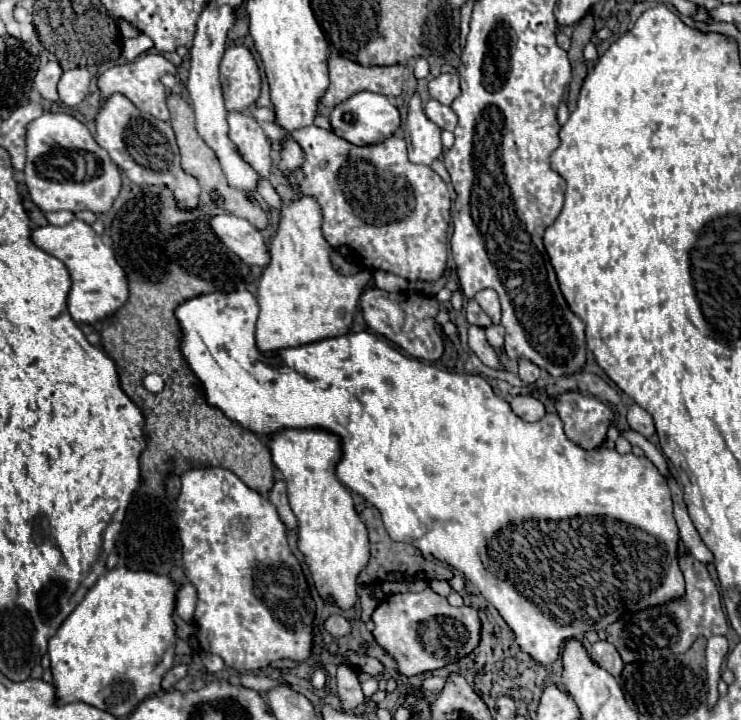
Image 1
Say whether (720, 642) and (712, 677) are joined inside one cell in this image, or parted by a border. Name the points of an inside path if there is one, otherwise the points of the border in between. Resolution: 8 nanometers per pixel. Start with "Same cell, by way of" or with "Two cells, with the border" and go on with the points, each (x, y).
Same cell, by way of (715, 659)

